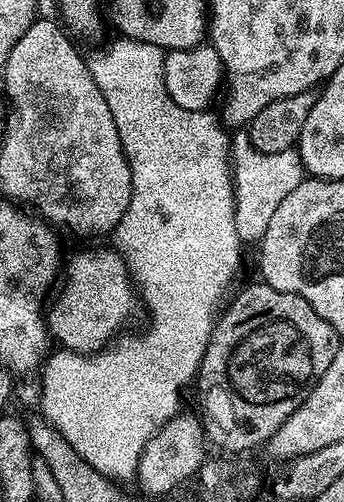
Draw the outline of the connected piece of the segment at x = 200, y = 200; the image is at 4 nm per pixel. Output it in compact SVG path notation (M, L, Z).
M116 37L105 51L100 51L96 56L88 59L88 68L98 85L102 89L102 97L106 97L106 105L110 105L110 113L114 113L114 125L118 125L118 137L122 141L122 149L126 153L126 161L130 165L132 174L132 196L126 213L122 213L122 221L118 221L116 230L111 232L110 239L115 250L119 251L128 266L128 272L132 274L135 286L138 288L139 298L148 306L148 315L152 320L148 328L141 335L128 335L124 333L115 341L108 344L103 351L95 351L93 355L79 355L73 351L56 349L44 360L42 370L38 375L38 386L40 388L40 401L38 404L39 414L54 429L58 429L61 437L68 442L70 449L86 461L98 473L102 473L109 481L116 479L135 480L138 461L142 457L142 449L146 449L146 441L154 437L154 433L162 425L166 425L178 414L180 407L180 390L188 382L197 378L200 362L206 353L208 339L212 335L214 316L217 314L216 305L220 298L228 291L236 270L240 267L240 247L242 240L238 237L236 228L236 188L232 182L232 164L230 162L230 135L225 124L219 118L210 115L209 110L191 111L182 109L182 105L174 105L170 93L166 93L164 84L164 56L166 52L163 47L150 45L146 41L137 39L126 39Z

